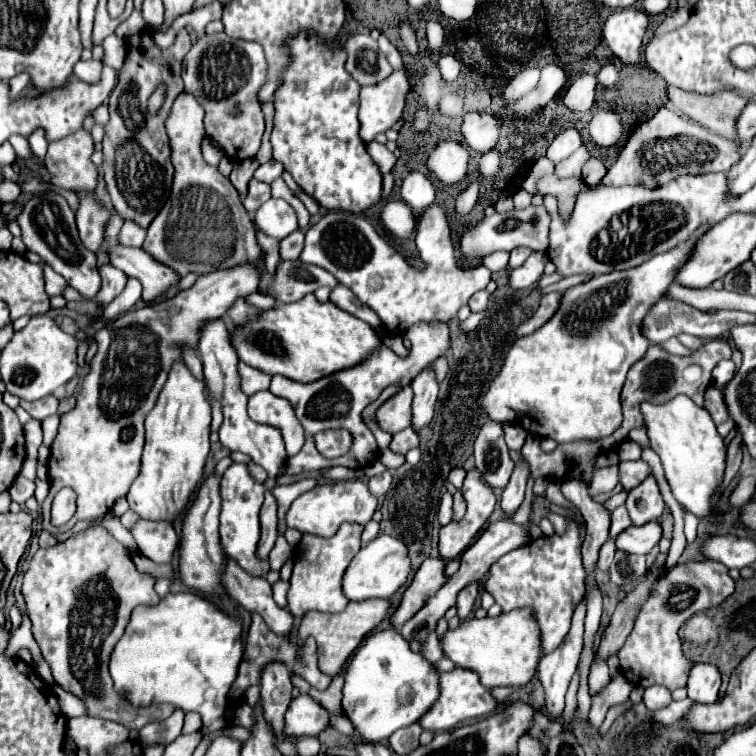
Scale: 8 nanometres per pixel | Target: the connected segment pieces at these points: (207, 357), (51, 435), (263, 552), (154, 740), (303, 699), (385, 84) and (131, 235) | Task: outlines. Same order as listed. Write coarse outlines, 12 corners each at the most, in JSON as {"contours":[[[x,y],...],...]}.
{"contours":[[[223,320],[203,326],[205,382],[223,404],[221,444],[269,478],[287,460],[283,438],[247,414],[239,358]],[[59,416],[43,420],[43,444],[49,448],[55,440]],[[265,494],[257,558],[267,560],[277,538],[277,500]],[[183,710],[139,730],[139,742],[167,746],[183,728]],[[309,694],[293,698],[287,736],[317,736],[329,728],[329,710]],[[405,70],[361,86],[359,136],[365,144],[401,120]],[[125,220],[119,242],[141,246],[147,230],[133,220]]]}

